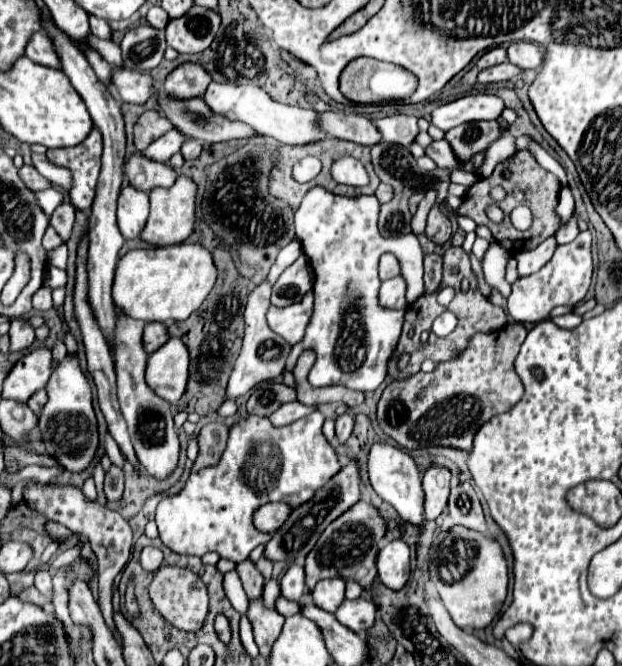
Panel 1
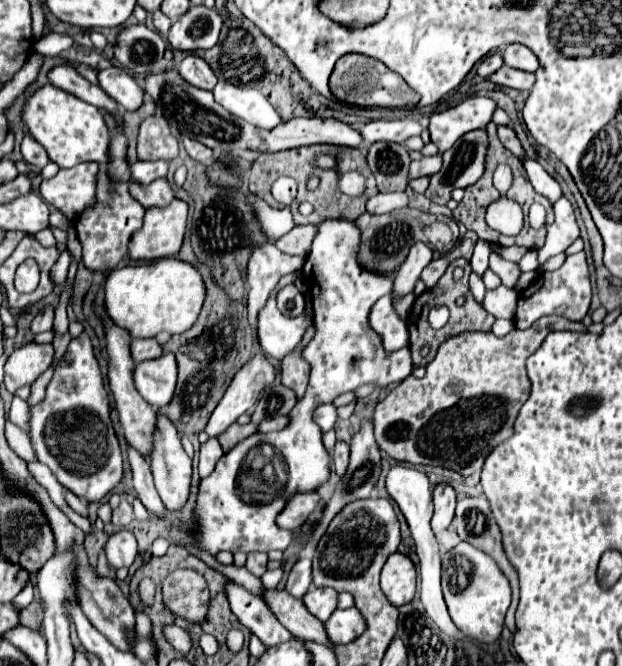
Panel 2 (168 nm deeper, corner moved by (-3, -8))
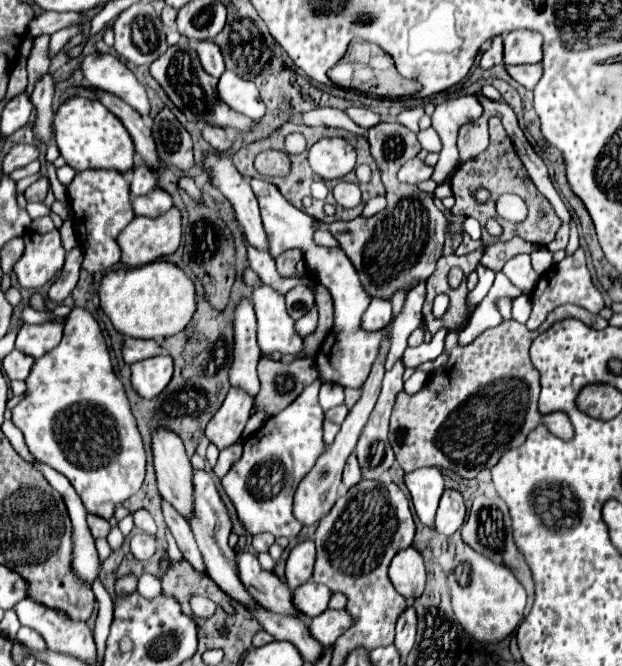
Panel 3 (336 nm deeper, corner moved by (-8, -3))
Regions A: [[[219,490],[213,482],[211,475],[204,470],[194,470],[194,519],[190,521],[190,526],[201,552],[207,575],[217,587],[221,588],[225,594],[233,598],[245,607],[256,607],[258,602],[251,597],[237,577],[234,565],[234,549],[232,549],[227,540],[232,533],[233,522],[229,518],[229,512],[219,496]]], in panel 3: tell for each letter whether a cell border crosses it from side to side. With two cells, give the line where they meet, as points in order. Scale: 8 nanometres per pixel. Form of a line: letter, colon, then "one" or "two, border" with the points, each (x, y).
A: one

